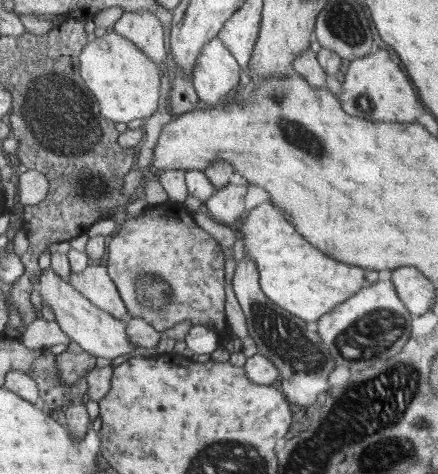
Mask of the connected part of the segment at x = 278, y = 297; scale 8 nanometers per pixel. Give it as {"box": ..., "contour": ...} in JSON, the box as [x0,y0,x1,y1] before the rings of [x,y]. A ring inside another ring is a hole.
{"box":[241,202,367,324],"contour":[[[263,202],[246,212],[241,235],[245,241],[245,255],[258,264],[258,272],[262,274],[262,290],[266,296],[306,322],[315,324],[326,312],[347,301],[367,285],[365,269],[328,258],[326,253],[310,244],[296,230],[296,226],[290,222],[290,216],[282,208],[271,202]]]}

